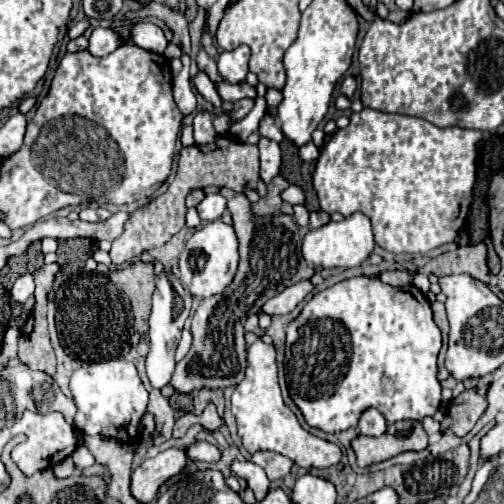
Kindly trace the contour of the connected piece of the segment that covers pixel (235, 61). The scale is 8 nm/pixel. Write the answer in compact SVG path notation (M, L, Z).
M246 44L230 50L230 52L222 52L218 58L218 72L224 80L238 84L246 78L248 74L248 60L250 60L250 48Z

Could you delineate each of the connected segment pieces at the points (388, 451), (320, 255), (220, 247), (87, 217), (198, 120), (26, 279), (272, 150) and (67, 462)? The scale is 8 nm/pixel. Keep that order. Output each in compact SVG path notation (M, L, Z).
M400 420L388 426L382 436L356 436L352 440L352 450L356 452L358 466L368 468L372 464L390 460L396 454L408 450L424 450L428 446L428 436L420 422Z
M354 212L340 222L328 222L322 228L310 230L302 242L304 260L314 268L356 268L360 266L374 250L374 234L370 218L362 212Z
M222 220L208 222L200 230L194 232L194 236L186 242L182 254L180 254L180 280L182 286L192 296L212 296L220 294L234 278L238 266L238 238L230 224L224 224Z
M84 208L80 212L80 220L84 220L84 222L102 222L110 216L112 216L112 212L108 212L106 208Z
M198 112L194 118L194 140L198 144L208 144L216 136L214 126L212 126L212 114L210 112Z
M22 274L16 282L14 282L14 286L12 286L12 290L10 290L10 296L16 300L16 302L20 302L20 304L24 304L30 296L34 294L34 274Z
M260 138L258 148L260 148L260 178L264 180L264 184L270 184L272 178L280 174L282 162L280 144L268 138Z
M72 456L64 458L60 464L56 464L56 466L54 466L54 474L56 474L58 478L66 478L66 476L70 476L70 474L72 474L72 470L74 470Z

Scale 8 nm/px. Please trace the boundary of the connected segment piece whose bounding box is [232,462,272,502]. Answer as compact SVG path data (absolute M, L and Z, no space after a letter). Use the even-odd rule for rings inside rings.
M234 462L232 464L232 472L238 476L238 478L244 478L246 484L254 490L254 496L256 496L256 502L264 500L264 496L268 494L272 482L270 478L266 476L264 468L256 466L254 462Z

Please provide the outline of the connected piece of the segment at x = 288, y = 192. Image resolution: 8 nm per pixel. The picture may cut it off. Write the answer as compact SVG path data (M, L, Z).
M288 186L286 190L282 190L282 200L290 202L290 204L304 204L304 194L298 186Z

